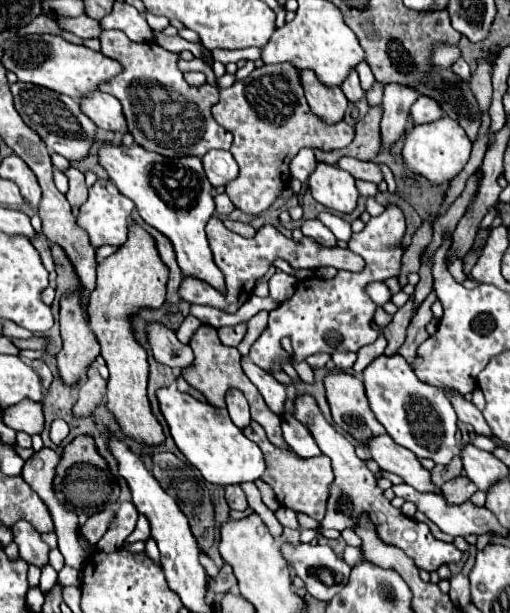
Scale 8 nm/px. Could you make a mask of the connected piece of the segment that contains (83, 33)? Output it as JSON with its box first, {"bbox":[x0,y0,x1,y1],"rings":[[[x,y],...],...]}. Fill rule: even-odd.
{"bbox":[59,17,101,39],"rings":[[[77,17],[77,19],[69,19],[69,21],[59,21],[59,27],[75,33],[81,39],[93,39],[101,35],[101,25],[97,19],[91,17]]]}

